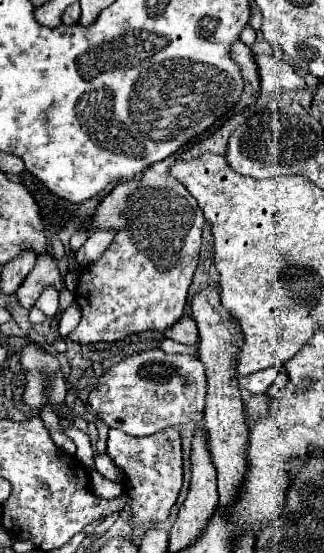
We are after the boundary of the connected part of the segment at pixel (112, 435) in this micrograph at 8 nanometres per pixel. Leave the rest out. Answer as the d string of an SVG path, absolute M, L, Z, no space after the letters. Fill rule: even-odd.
M112 428L108 433L106 453L127 474L127 484L123 490L131 498L131 526L145 528L165 522L183 484L179 430L165 428L151 436L131 436Z

